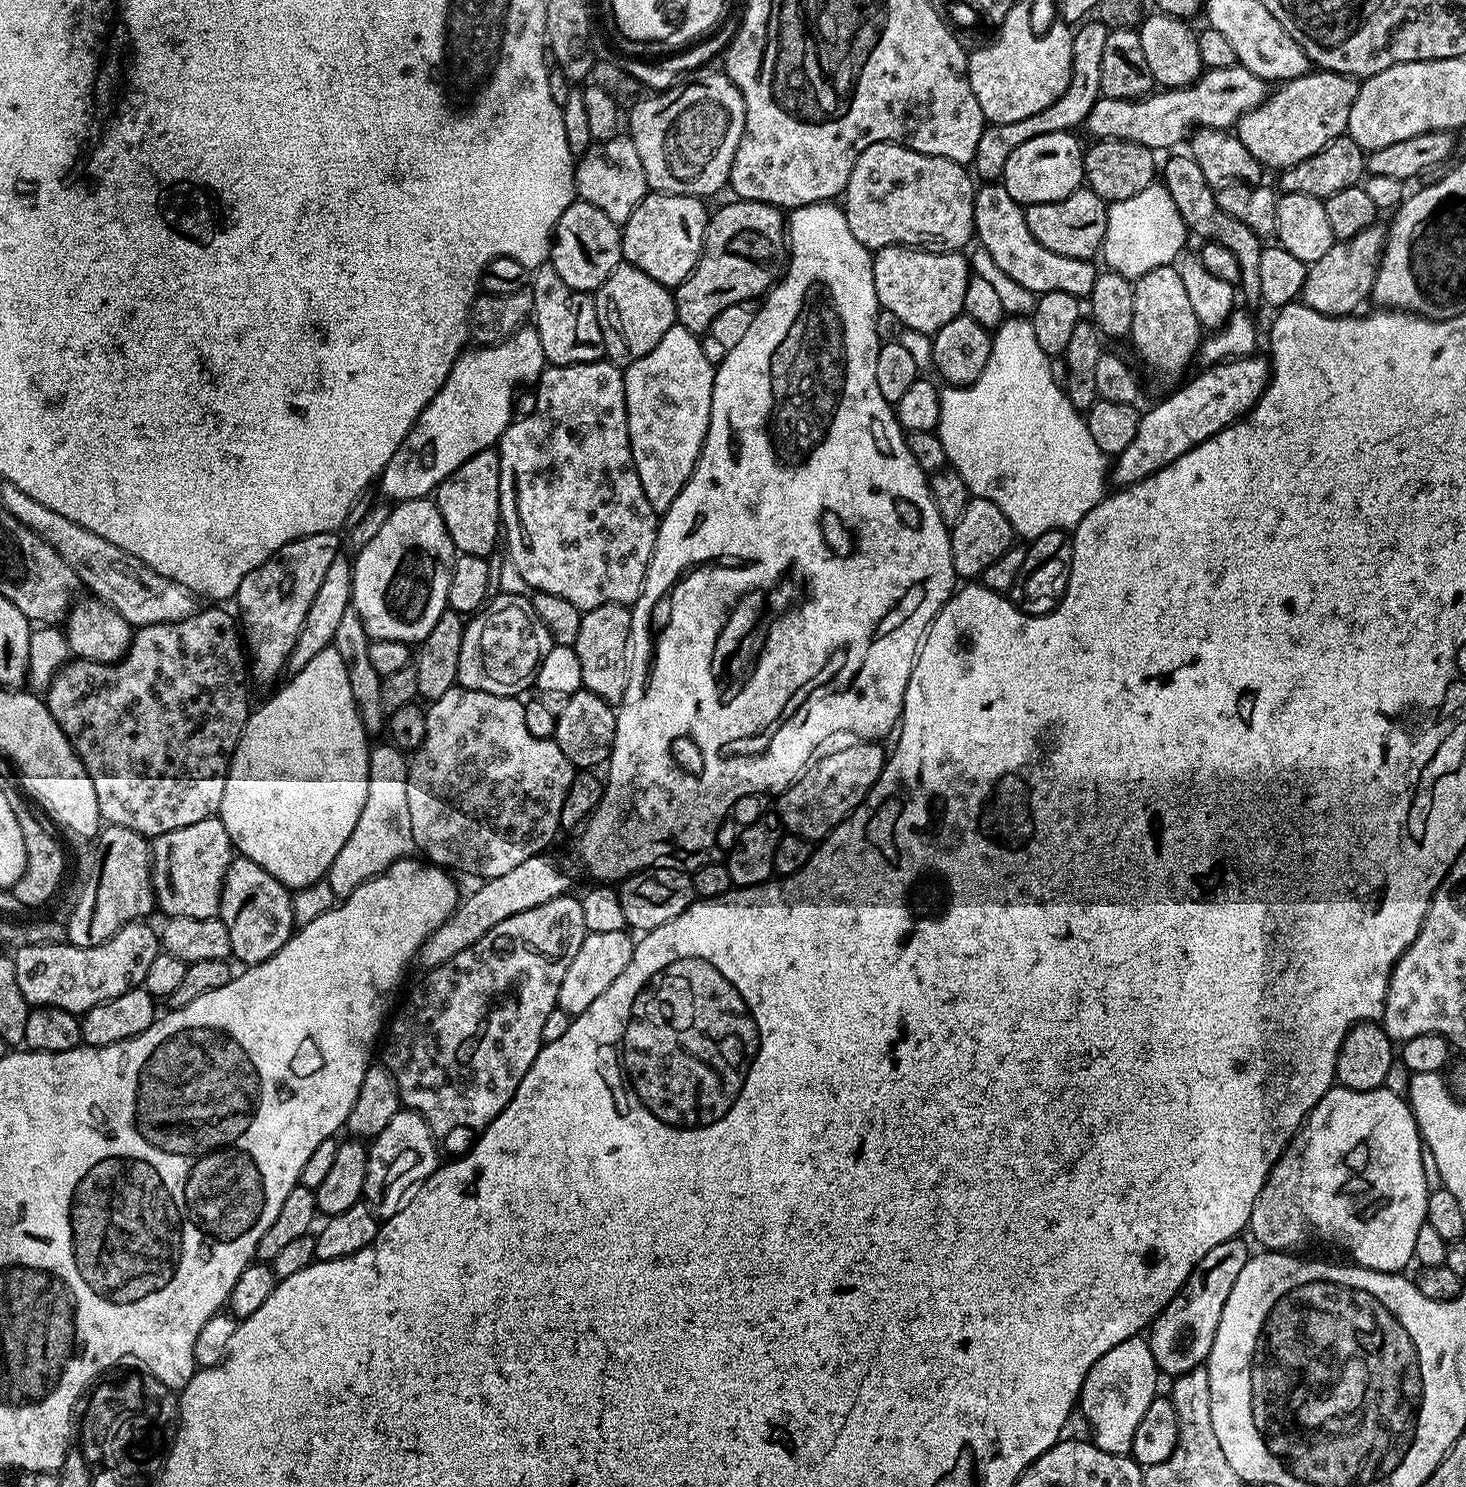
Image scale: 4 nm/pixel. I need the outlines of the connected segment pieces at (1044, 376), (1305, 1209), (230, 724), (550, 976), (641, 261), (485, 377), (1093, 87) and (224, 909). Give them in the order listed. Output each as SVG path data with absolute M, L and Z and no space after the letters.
M1005 318L999 328L995 329L992 337L992 349L990 350L990 362L986 362L986 370L982 370L982 374L977 380L969 384L967 388L955 386L940 388L940 417L935 434L941 440L947 463L960 475L962 482L966 482L969 493L973 497L994 502L994 506L998 506L998 510L1002 510L1002 514L1006 514L1013 533L1017 537L1025 536L1025 541L1028 542L1047 532L1075 529L1076 524L1082 522L1082 518L1086 518L1086 514L1090 510L1094 510L1094 506L1104 499L1106 495L1104 479L1107 481L1110 476L1109 457L1105 456L1102 450L1098 450L1094 437L1091 436L1088 429L1088 421L1082 415L1081 409L1075 408L1062 385L1054 382L1054 377L1050 375L1051 365L1052 360L1042 350L1042 346L1038 346L1038 338L1034 338L1034 326L1031 319L1012 320L1012 318Z
M1333 1086L1319 1102L1312 1107L1312 1112L1304 1121L1299 1132L1288 1142L1288 1147L1280 1155L1280 1161L1268 1173L1266 1182L1254 1202L1254 1210L1250 1221L1250 1233L1258 1243L1264 1244L1268 1250L1296 1250L1299 1244L1308 1244L1311 1240L1321 1240L1324 1244L1333 1244L1344 1252L1352 1255L1353 1265L1378 1270L1379 1272L1394 1272L1397 1274L1405 1271L1404 1267L1414 1260L1414 1241L1418 1239L1418 1230L1426 1222L1426 1202L1428 1201L1428 1188L1426 1175L1422 1166L1422 1141L1416 1119L1412 1113L1407 1099L1396 1092L1391 1092L1391 1087L1375 1088L1374 1090L1350 1090Z
M201 607L193 616L182 618L181 621L137 627L127 654L116 664L90 662L79 658L69 659L68 663L52 677L52 682L46 689L46 703L54 722L62 726L62 734L66 734L86 774L94 782L94 795L98 797L100 819L105 825L126 826L126 830L134 830L145 838L155 838L170 830L182 830L182 826L202 822L202 818L210 818L220 811L222 794L226 790L228 767L248 721L250 707L248 708L248 688L244 685L246 648L242 643L242 632L238 627L237 617L233 613L231 616L230 613L223 612L220 609L223 607L208 607L212 608Z
M565 894L550 902L542 902L542 906L534 906L534 910L522 910L522 914L514 914L514 918L506 918L506 922L498 922L498 926L494 926L490 934L482 934L482 938L478 938L474 946L466 946L466 950L462 950L462 954L454 954L450 962L425 971L420 985L405 998L401 1008L399 1005L395 1009L382 1040L382 1048L384 1044L382 1063L398 1086L401 1105L405 1109L416 1112L428 1123L432 1135L436 1137L443 1151L445 1148L448 1152L456 1152L452 1154L467 1152L470 1147L469 1141L473 1139L474 1134L483 1132L490 1122L494 1122L494 1118L498 1118L498 1114L502 1114L510 1098L514 1098L526 1070L530 1070L534 1058L540 1053L542 1025L546 1022L548 1015L557 1008L556 999L558 990L562 986L562 978L566 978L566 970L570 962L574 962L574 954L578 954L578 946L582 946L584 937L587 935L586 921L582 919L582 906L575 895L572 897L572 894Z
M652 192L645 196L622 226L623 259L650 274L654 282L675 290L694 270L704 251L704 235L710 215L704 204L699 196L675 196L669 192Z
M532 326L518 329L511 338L502 340L499 344L476 346L473 349L473 352L461 352L446 382L442 382L434 398L424 407L422 414L416 419L416 425L410 430L410 434L406 434L402 446L398 446L390 462L386 462L378 477L380 492L385 496L381 497L385 501L422 500L431 497L441 482L450 474L454 474L458 466L462 466L462 462L474 458L480 452L489 451L514 419L512 399L516 396L516 387L519 384L535 385L546 367L542 342Z
M1102 71L1099 72L1076 72L1070 78L1068 89L1046 110L1038 110L1038 114L1030 114L1030 118L1022 118L1022 122L1010 122L1009 124L988 124L985 127L982 138L978 138L978 150L974 161L974 172L981 181L996 182L1004 175L1006 161L1010 154L1022 146L1022 142L1030 142L1030 138L1038 138L1038 134L1054 134L1055 132L1072 132L1076 127L1087 121L1094 102L1099 100L1102 93L1100 83L1102 82Z
M239 854L233 855L230 866L226 870L226 878L222 882L218 918L226 926L227 932L230 933L232 956L235 959L240 959L241 965L251 966L266 962L266 958L278 954L278 950L282 950L282 946L286 946L286 942L294 931L292 896L293 893L289 888L282 882L278 882L278 878L274 878L274 874L266 874L266 870L262 870L262 866L258 866L258 862Z

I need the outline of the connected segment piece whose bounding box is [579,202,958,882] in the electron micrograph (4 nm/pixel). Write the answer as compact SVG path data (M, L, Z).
M836 202L807 204L801 208L791 209L786 220L786 244L788 257L779 281L768 289L762 300L764 305L757 310L756 317L749 322L748 329L740 336L740 341L725 354L721 364L715 365L716 377L712 387L712 409L708 423L708 436L704 439L696 469L690 474L686 486L682 486L678 498L674 498L672 505L659 517L656 529L656 545L652 551L652 561L648 563L648 573L644 576L644 589L641 590L636 603L631 605L632 639L628 657L628 685L622 702L616 708L618 730L614 734L612 754L606 765L608 776L606 775L604 780L604 797L600 799L596 811L588 817L579 833L579 835L581 834L580 860L584 863L585 870L596 879L593 880L596 882L623 881L633 872L639 872L667 861L664 860L667 856L677 856L678 859L685 860L688 866L707 864L709 860L720 860L722 852L712 847L716 844L716 831L719 830L724 815L731 810L735 800L740 800L743 796L750 795L751 792L773 792L773 794L783 792L803 773L810 760L808 755L827 736L832 736L835 732L844 732L849 728L856 735L853 737L864 742L876 742L884 738L880 736L886 735L891 728L893 731L900 723L900 713L904 711L906 686L910 682L910 674L916 661L916 653L920 650L920 642L924 639L928 627L931 626L932 619L940 613L941 606L948 601L948 597L952 595L958 584L958 577L952 561L952 538L949 525L942 522L942 518L934 506L932 491L928 489L929 477L920 468L908 449L908 441L900 423L896 420L893 405L888 404L886 398L882 398L882 390L878 390L878 354L880 353L882 337L880 337L879 330L876 329L875 320L880 303L874 290L873 253L866 246L862 246L862 242L858 242L858 238L854 238L854 234L850 234L850 226L846 222L844 209Z

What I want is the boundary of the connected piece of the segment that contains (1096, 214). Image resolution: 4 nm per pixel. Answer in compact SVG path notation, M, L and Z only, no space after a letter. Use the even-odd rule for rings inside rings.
M1081 186L1071 192L1066 198L1062 198L1053 204L1030 204L1024 208L1026 226L1030 226L1030 234L1046 246L1046 250L1054 250L1054 254L1062 254L1066 258L1078 258L1079 260L1092 260L1101 251L1104 235L1106 234L1106 218L1108 217L1108 204L1098 194L1094 194L1091 188Z

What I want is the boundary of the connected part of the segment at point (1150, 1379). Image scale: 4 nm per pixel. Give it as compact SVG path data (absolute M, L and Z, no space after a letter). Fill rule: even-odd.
M1140 1336L1118 1342L1114 1350L1106 1350L1106 1354L1102 1354L1098 1362L1094 1362L1080 1391L1078 1408L1079 1411L1084 1411L1084 1416L1092 1427L1091 1439L1099 1448L1119 1456L1131 1453L1138 1421L1142 1419L1142 1414L1146 1414L1146 1406L1150 1406L1150 1402L1158 1394L1156 1376L1158 1377L1158 1369L1151 1343Z

